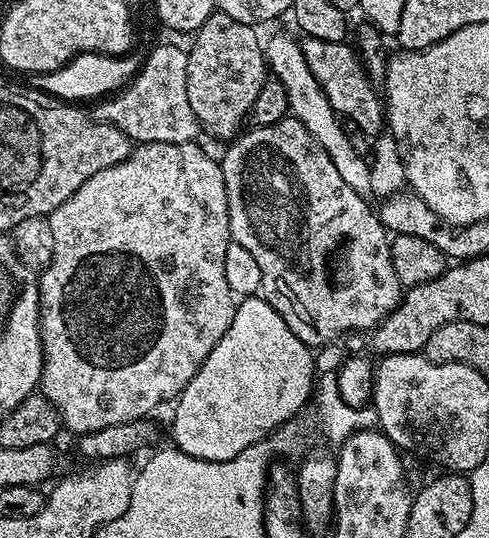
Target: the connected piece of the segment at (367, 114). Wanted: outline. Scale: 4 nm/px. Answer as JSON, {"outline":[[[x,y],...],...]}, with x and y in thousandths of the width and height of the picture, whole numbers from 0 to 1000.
{"outline":[[[620,69],[616,76],[624,117],[632,117],[632,132],[640,132],[640,147],[656,154],[656,169],[673,184],[673,191],[695,219],[730,229],[738,242],[757,251],[771,251],[787,240],[787,188],[771,167],[740,112],[724,89],[710,80],[665,80],[665,72]]]}

